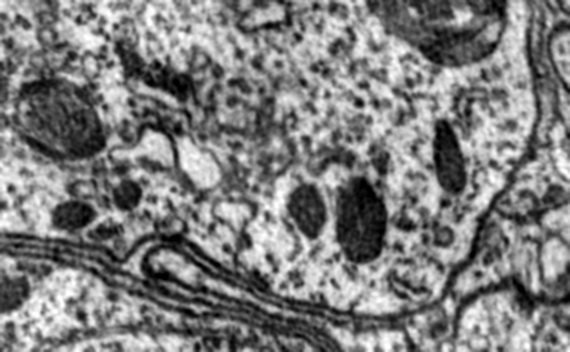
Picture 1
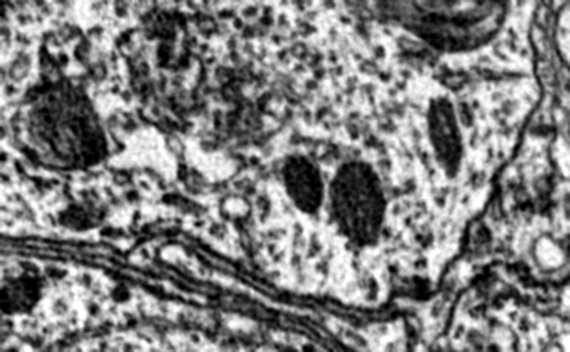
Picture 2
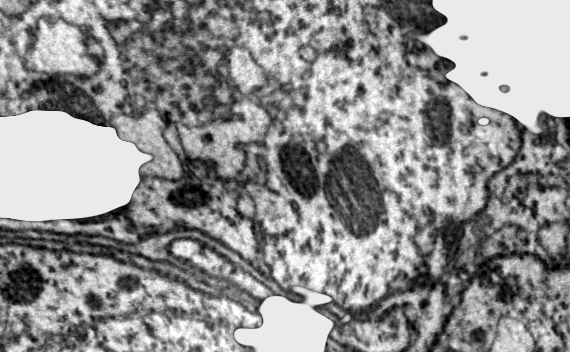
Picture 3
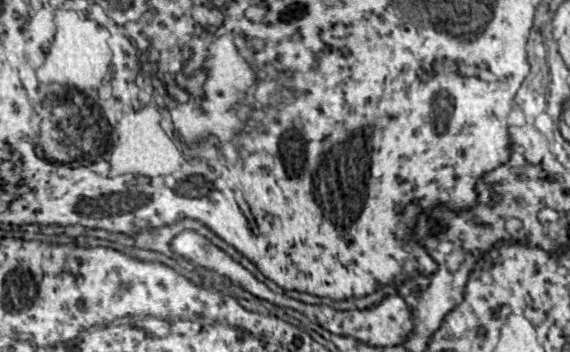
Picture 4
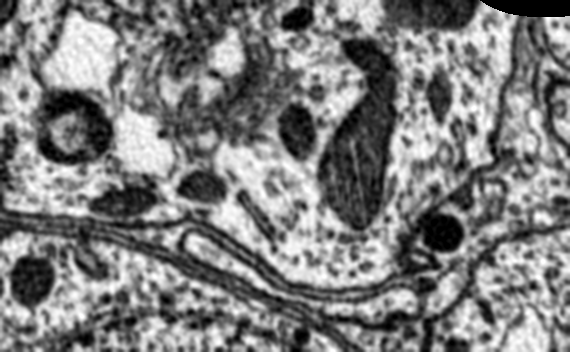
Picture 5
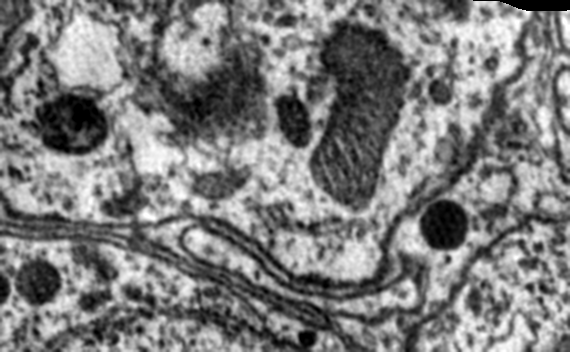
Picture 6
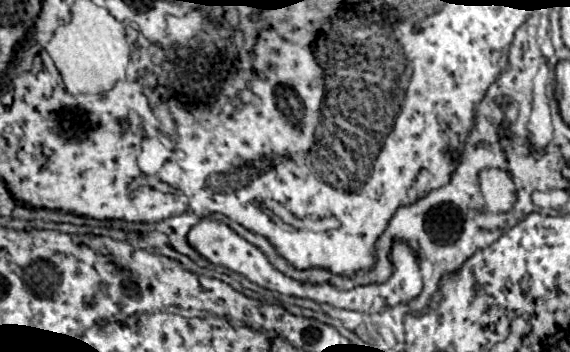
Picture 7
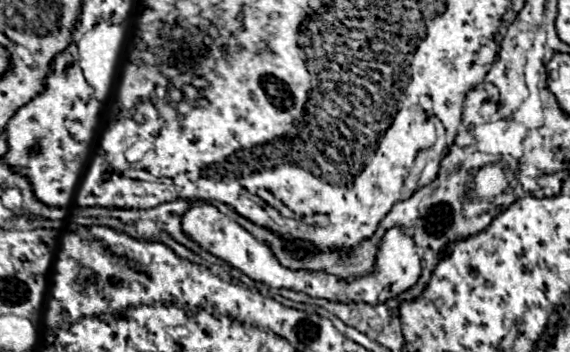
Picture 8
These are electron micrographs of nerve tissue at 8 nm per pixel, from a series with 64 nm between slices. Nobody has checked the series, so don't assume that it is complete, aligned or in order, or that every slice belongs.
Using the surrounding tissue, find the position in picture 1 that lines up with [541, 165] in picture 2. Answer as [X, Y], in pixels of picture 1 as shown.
[543, 169]

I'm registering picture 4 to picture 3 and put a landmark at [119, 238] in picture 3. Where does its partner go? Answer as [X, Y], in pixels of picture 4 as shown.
[115, 235]

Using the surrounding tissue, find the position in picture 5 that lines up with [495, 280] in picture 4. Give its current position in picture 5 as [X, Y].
[499, 277]

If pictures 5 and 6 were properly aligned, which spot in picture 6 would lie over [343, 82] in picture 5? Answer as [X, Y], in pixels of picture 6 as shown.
[338, 85]

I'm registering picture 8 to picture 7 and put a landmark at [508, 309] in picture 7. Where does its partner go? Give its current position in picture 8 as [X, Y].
[510, 304]

